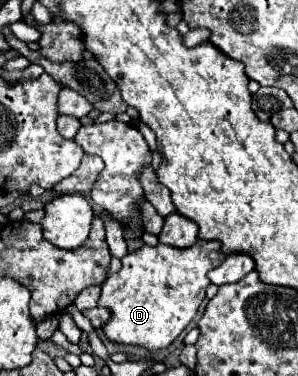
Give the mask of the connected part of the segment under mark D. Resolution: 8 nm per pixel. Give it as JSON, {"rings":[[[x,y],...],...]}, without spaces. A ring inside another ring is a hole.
{"rings":[[[197,240],[189,248],[173,246],[141,246],[139,250],[125,256],[119,272],[107,276],[101,286],[99,306],[111,310],[109,324],[103,326],[105,334],[113,342],[137,344],[147,350],[167,348],[195,318],[205,290],[211,284],[207,272],[217,268],[225,260],[221,242]]]}

